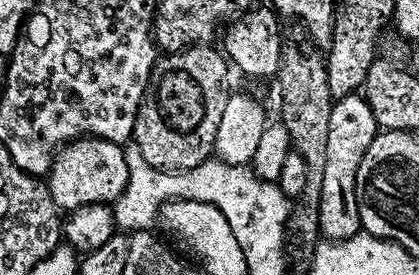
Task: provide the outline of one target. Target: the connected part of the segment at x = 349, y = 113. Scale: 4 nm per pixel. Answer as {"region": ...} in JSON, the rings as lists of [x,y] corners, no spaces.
{"region":[[[359,92],[351,93],[339,98],[332,106],[332,114],[329,123],[329,138],[327,140],[326,171],[323,172],[323,184],[320,201],[320,233],[328,239],[343,239],[353,237],[361,232],[360,212],[358,211],[358,199],[356,198],[356,176],[358,167],[362,163],[362,155],[366,155],[366,147],[375,139],[378,126],[374,119],[374,111],[370,107],[364,96]]]}

